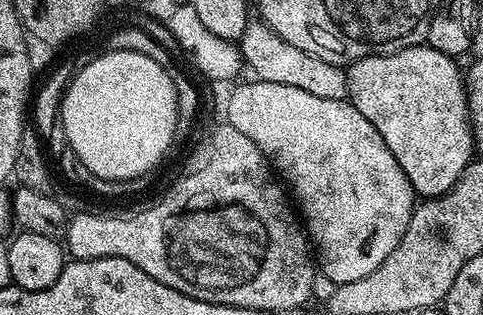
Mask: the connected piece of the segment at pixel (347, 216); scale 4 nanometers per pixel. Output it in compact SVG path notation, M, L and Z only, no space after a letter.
M249 79L238 85L226 101L225 120L236 131L248 135L256 147L276 166L277 172L284 178L285 184L294 188L293 200L298 200L297 208L302 208L301 216L307 217L304 229L316 254L316 265L337 287L344 283L356 283L364 275L372 275L388 255L402 242L404 231L410 225L410 217L416 208L416 194L408 183L408 175L400 171L400 163L388 151L384 139L356 111L349 100L319 99L300 91L300 87L284 87L284 83L268 83Z

